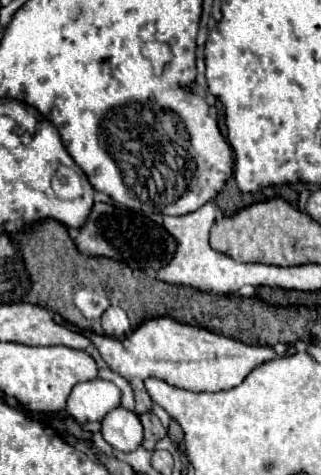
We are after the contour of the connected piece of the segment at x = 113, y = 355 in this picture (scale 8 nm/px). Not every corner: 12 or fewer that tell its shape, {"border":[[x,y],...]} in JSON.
{"border":[[171,317],[123,341],[87,331],[105,363],[151,411],[149,377],[225,391],[273,347],[245,345]]}

